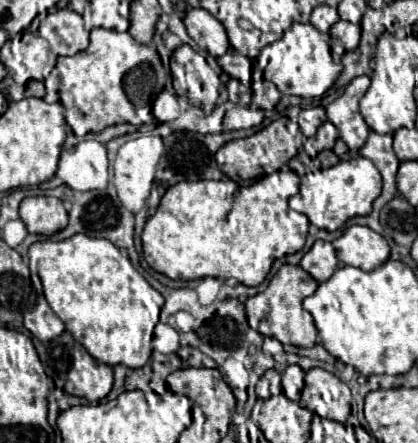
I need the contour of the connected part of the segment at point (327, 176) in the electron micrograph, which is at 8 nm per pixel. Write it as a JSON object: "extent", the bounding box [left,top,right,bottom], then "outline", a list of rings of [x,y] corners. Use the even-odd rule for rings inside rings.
{"extent":[290,156,380,232],"outline":[[[358,156],[352,160],[340,160],[338,164],[326,170],[302,176],[300,192],[294,198],[290,198],[290,208],[306,214],[310,224],[334,232],[342,228],[350,218],[370,214],[376,196],[380,196],[380,188],[380,172],[376,172],[372,160],[364,160],[364,156]]]}

